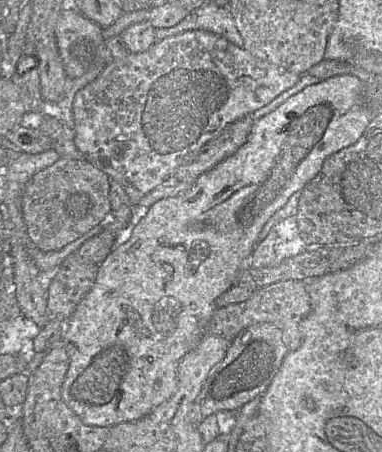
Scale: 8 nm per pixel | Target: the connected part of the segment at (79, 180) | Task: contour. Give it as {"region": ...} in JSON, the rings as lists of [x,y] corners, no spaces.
{"region":[[[61,157],[27,182],[22,214],[30,239],[44,252],[59,250],[99,225],[109,213],[110,178],[85,159]]]}

